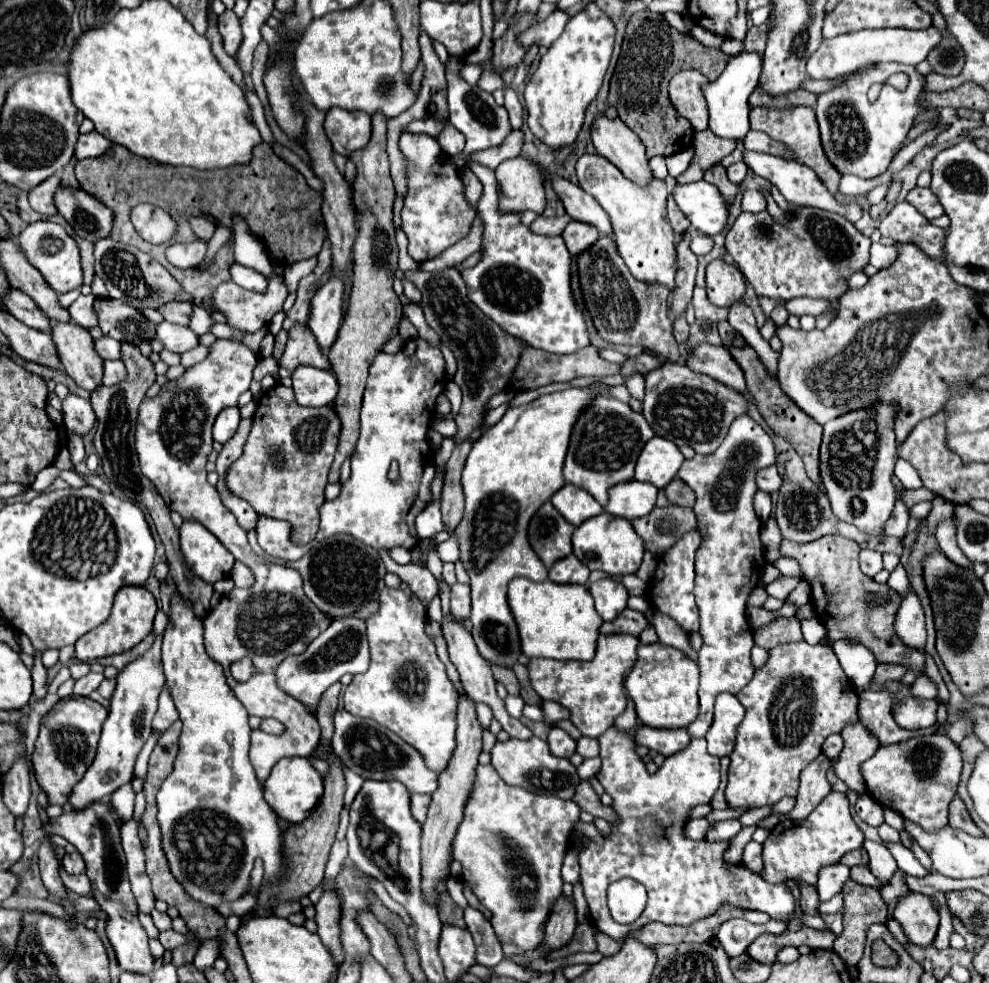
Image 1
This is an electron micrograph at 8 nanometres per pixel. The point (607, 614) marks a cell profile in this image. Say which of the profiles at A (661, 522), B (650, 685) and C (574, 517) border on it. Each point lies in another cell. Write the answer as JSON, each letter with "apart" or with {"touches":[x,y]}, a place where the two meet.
{"A":"apart","B":"apart","C":"apart"}

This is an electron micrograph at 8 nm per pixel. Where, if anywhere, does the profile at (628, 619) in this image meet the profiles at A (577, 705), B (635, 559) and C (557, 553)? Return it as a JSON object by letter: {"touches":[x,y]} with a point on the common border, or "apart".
{"A":{"touches":[619,633]},"B":"apart","C":"apart"}

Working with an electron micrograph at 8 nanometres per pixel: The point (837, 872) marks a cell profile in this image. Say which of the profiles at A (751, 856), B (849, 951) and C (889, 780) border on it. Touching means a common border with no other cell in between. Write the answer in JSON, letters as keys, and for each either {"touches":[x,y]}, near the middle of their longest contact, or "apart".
{"A":"apart","B":{"touches":[843,886]},"C":"apart"}

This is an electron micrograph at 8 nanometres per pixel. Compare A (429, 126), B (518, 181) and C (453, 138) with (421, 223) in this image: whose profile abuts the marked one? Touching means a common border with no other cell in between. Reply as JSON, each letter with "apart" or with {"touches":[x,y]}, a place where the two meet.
{"A":{"touches":[419,133]},"B":"apart","C":{"touches":[442,148]}}

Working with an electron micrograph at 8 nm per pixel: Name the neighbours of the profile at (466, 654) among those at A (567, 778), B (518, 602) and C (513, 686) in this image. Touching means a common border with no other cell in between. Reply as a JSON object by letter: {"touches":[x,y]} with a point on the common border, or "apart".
{"A":{"touches":[520,738]},"B":"apart","C":{"touches":[492,673]}}

